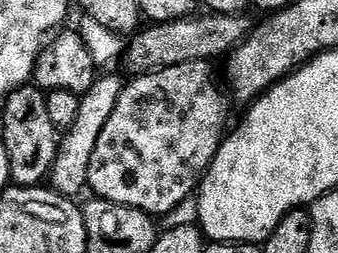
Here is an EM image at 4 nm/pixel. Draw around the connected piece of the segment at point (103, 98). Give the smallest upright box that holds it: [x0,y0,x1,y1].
[50,76,125,198]

